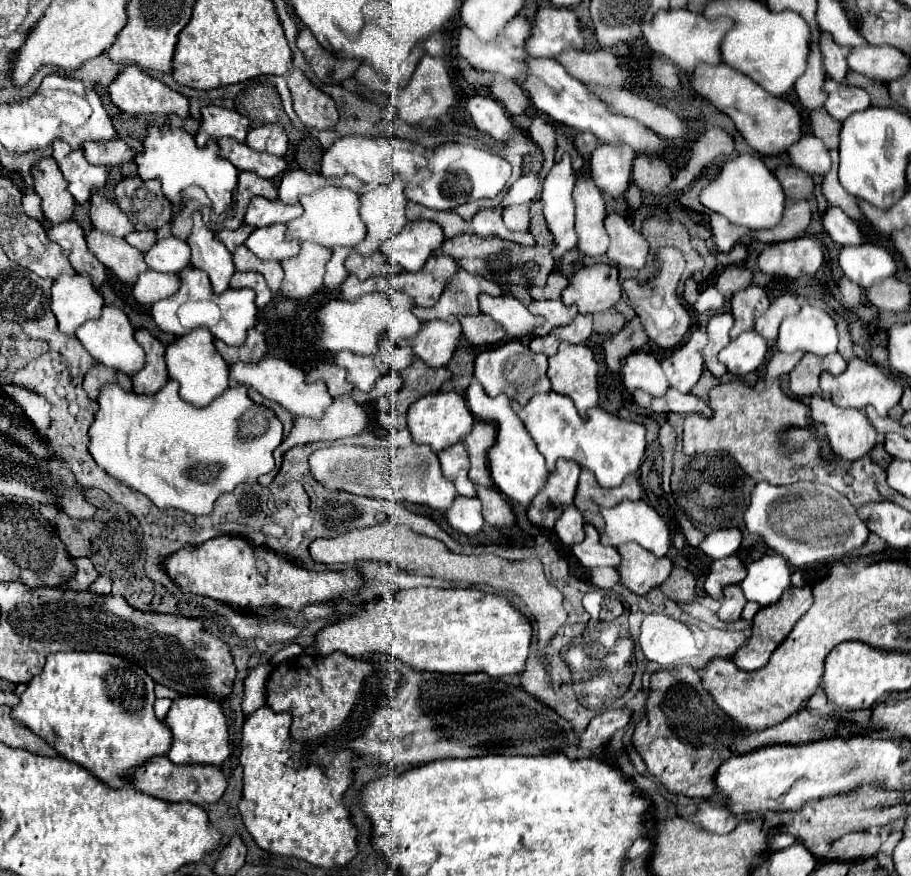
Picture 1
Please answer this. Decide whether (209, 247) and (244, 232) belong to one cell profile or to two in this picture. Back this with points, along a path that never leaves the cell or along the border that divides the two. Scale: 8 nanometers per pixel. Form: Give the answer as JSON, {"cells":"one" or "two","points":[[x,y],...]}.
{"cells":"two","points":[[216,233],[218,241],[223,242],[223,244],[225,244],[225,246],[227,246],[227,248],[232,253]]}

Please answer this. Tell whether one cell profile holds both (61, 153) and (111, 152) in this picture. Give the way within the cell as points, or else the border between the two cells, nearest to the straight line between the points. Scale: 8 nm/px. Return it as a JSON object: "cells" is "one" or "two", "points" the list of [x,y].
{"cells":"two","points":[[84,149],[86,161],[89,162],[90,165],[106,166],[108,169]]}

